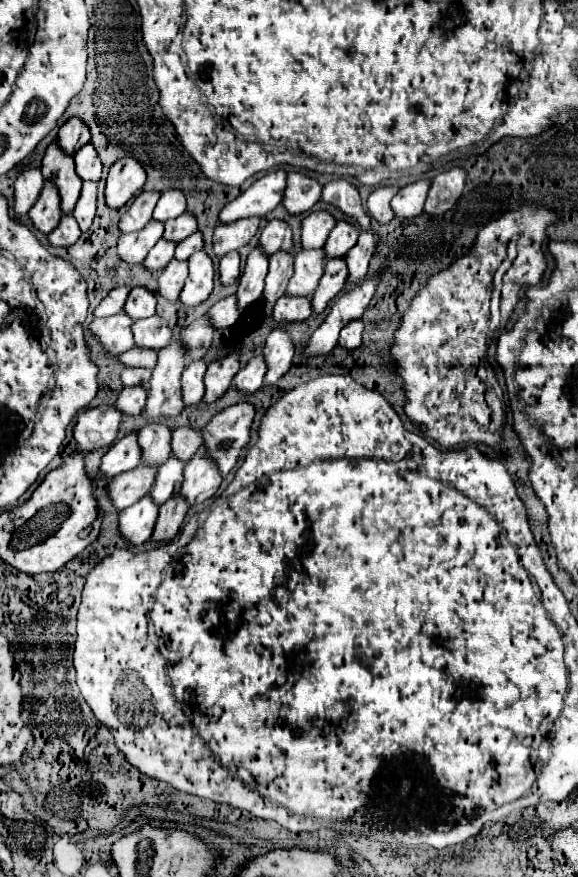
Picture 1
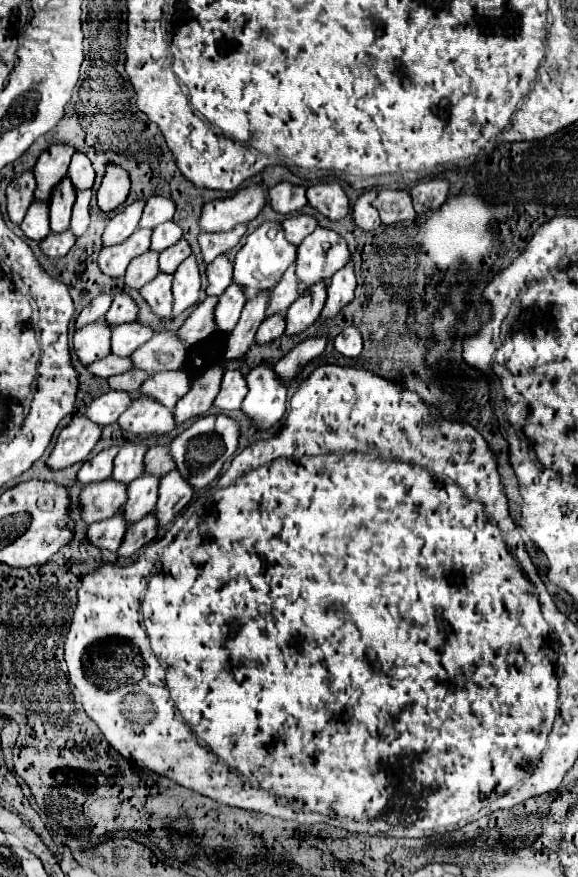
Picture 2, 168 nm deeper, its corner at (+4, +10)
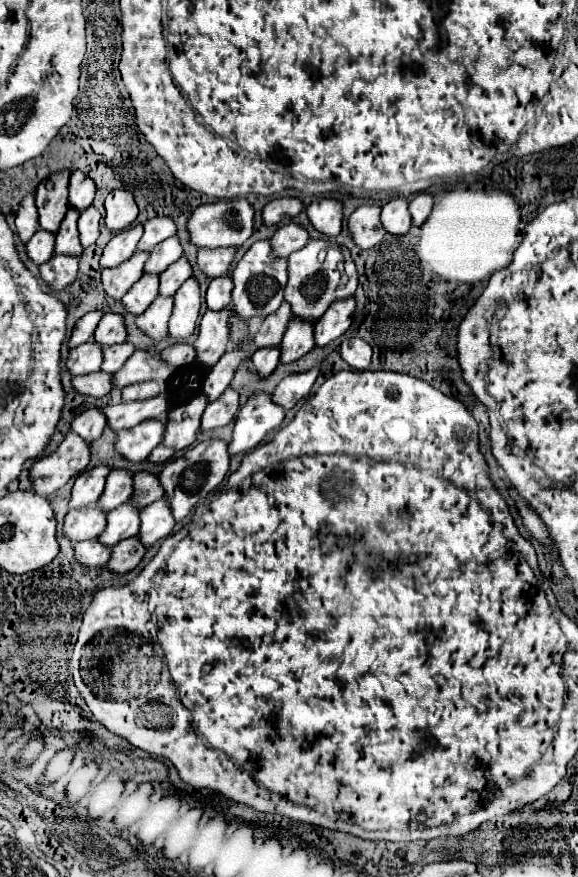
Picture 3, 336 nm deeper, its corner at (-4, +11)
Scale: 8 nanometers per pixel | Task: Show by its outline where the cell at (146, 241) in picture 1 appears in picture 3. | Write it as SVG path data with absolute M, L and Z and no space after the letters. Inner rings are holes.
M136 252L130 260L120 264L118 268L104 268L102 270L104 292L114 300L122 300L122 296L132 288L132 284L140 280L146 258L148 258L146 252Z

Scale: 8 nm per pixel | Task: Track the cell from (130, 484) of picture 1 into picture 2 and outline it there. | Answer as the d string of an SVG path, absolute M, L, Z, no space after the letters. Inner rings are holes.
M112 477L98 481L96 485L86 485L80 493L80 503L84 509L84 521L88 525L112 517L124 505L124 493L128 485L120 485L120 481L112 481Z

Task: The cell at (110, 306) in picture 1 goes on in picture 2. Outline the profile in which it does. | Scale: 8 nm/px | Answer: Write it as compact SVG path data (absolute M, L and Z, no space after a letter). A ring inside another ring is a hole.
M102 293L100 297L96 297L76 319L76 329L86 325L86 323L94 323L98 319L104 319L104 313L108 311L108 305L112 303L112 295L108 293Z

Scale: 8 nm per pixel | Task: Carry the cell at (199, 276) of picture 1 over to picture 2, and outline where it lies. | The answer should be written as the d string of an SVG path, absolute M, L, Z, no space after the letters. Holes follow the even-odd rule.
M186 257L174 273L174 309L172 315L180 315L184 309L198 303L200 297L200 271L196 257Z

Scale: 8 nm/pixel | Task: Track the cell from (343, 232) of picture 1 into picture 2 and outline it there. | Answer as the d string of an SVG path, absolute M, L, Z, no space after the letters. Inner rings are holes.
M316 227L316 231L298 245L296 275L300 283L308 287L322 279L330 279L344 267L348 257L348 243L342 235L326 227ZM324 243L328 243L328 249L324 249Z

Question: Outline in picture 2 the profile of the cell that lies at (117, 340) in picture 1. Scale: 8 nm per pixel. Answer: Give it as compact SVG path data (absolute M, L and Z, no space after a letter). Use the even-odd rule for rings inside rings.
M104 319L94 321L74 333L74 351L84 365L90 365L110 353L110 341L112 325L104 325Z

